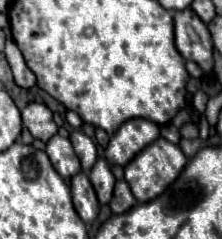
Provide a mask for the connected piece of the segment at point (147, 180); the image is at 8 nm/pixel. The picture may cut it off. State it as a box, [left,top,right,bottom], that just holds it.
[124,137,186,203]

